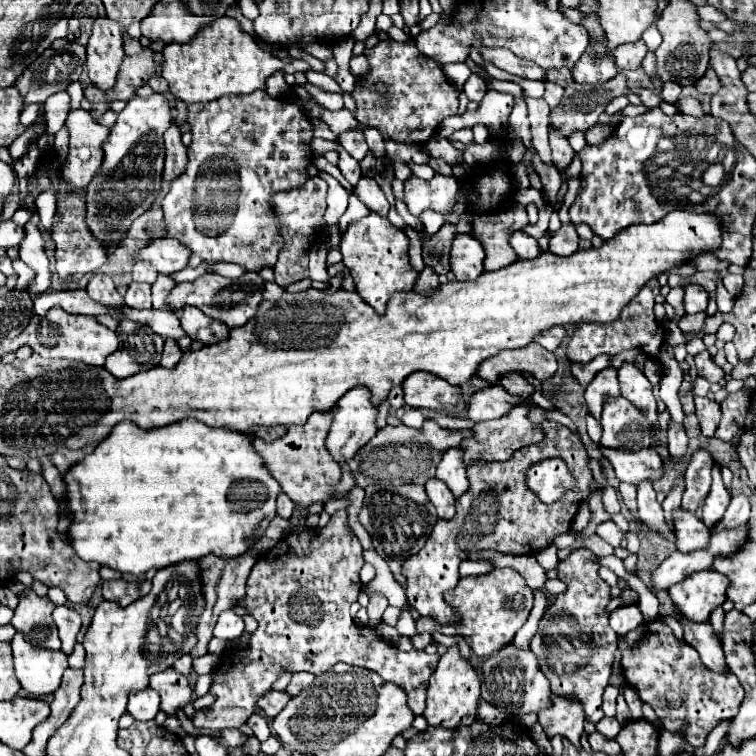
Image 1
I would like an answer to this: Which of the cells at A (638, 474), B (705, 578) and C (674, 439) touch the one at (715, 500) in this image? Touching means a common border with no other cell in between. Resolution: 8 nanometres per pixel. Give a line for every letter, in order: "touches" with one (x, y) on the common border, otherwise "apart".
A: apart
B: apart
C: apart

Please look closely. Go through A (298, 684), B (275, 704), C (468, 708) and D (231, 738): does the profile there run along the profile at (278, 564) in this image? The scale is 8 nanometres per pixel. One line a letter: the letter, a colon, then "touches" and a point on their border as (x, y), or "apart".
A: touches (305, 672)
B: touches (261, 695)
C: touches (427, 685)
D: touches (230, 728)

